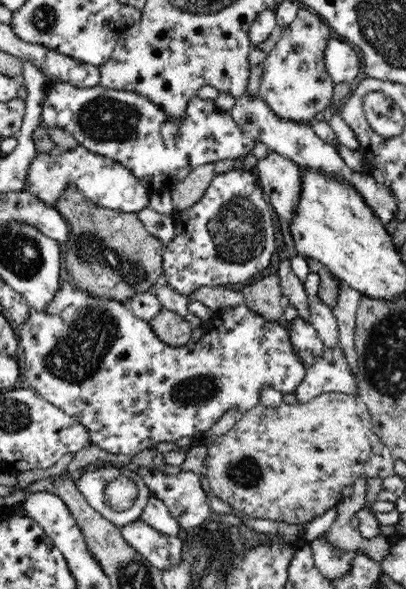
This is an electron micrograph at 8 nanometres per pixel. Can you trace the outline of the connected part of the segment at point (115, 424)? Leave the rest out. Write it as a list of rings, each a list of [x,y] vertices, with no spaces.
[[[64,276],[64,285],[57,290],[53,302],[45,308],[36,312],[31,310],[27,320],[23,322],[20,330],[21,348],[23,348],[23,368],[25,368],[25,378],[27,385],[34,389],[41,398],[47,402],[54,404],[60,408],[65,414],[76,418],[88,430],[90,434],[90,442],[99,448],[111,452],[113,454],[126,454],[133,456],[145,448],[154,448],[159,442],[175,442],[180,438],[195,438],[198,440],[201,434],[205,434],[207,430],[215,424],[229,410],[236,408],[239,415],[251,407],[259,404],[259,392],[265,386],[272,386],[275,390],[283,394],[295,393],[297,385],[303,380],[306,368],[295,354],[295,348],[291,345],[288,333],[283,325],[278,321],[270,321],[259,313],[247,308],[247,305],[239,305],[229,308],[214,310],[208,324],[206,333],[197,342],[187,342],[187,344],[173,347],[163,343],[155,332],[151,329],[148,321],[137,318],[127,304],[109,300],[108,298],[97,298],[92,294],[79,290],[72,281]]]

